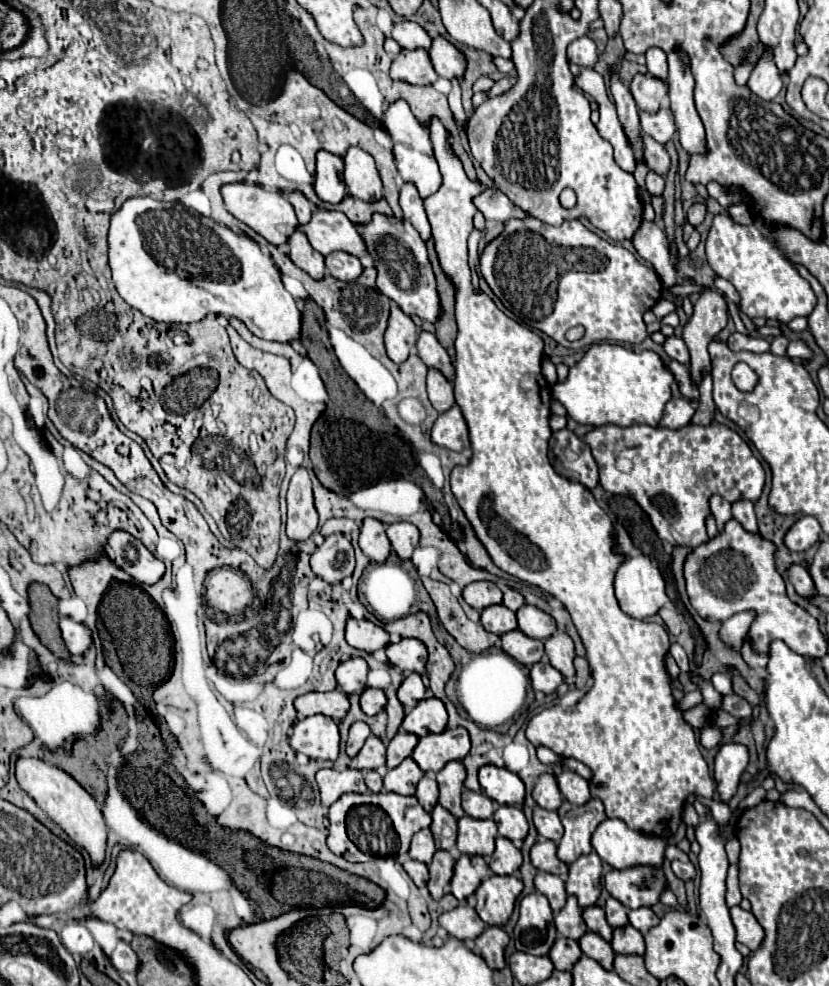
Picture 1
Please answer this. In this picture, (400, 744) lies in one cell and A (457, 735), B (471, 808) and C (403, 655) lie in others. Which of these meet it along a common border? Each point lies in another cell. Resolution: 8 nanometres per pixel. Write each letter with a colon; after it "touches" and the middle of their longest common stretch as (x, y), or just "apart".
A: touches (415, 747)
B: apart
C: apart

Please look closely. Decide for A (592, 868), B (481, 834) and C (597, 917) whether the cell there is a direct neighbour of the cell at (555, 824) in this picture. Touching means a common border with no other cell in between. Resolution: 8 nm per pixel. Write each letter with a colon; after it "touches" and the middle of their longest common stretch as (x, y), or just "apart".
A: apart
B: apart
C: apart

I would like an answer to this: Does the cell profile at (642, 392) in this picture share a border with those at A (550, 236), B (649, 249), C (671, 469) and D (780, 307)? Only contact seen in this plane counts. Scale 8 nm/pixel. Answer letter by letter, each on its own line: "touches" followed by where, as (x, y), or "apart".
A: touches (609, 341)
B: apart
C: touches (626, 427)
D: apart

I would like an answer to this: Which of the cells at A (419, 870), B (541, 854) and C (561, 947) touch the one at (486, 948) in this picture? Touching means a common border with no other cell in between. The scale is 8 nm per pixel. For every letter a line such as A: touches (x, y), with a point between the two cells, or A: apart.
A: apart
B: apart
C: apart

